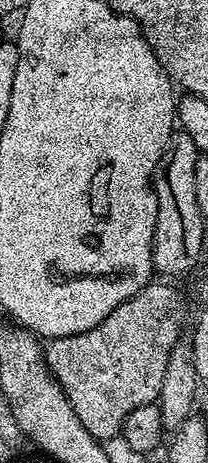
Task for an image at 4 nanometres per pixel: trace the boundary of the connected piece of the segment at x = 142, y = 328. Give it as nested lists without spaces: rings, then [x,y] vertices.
[[[153,281],[145,285],[130,301],[122,301],[106,321],[94,325],[86,333],[70,337],[58,337],[44,347],[44,359],[58,385],[66,393],[78,421],[95,439],[107,441],[119,436],[124,430],[126,417],[142,405],[156,403],[162,389],[162,377],[166,377],[166,361],[170,361],[170,351],[182,338],[184,327],[184,307],[180,295],[171,287],[171,282]]]

